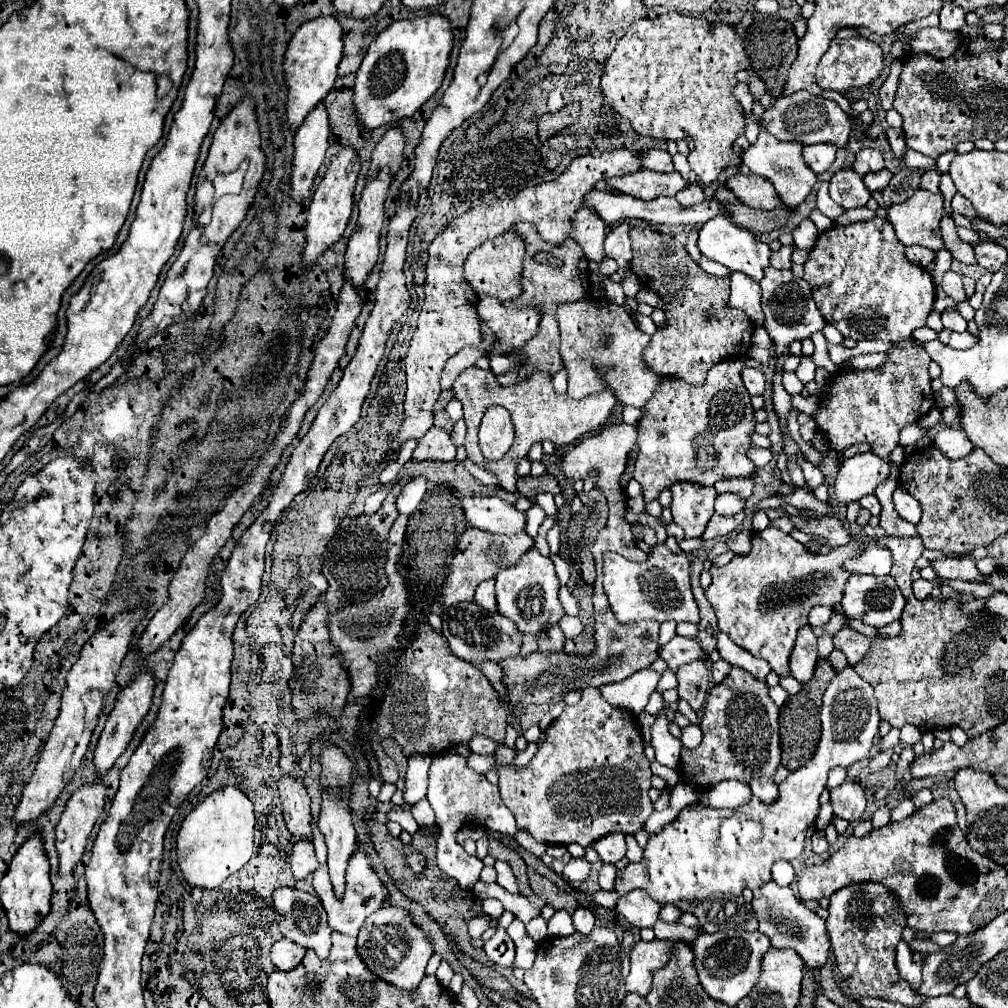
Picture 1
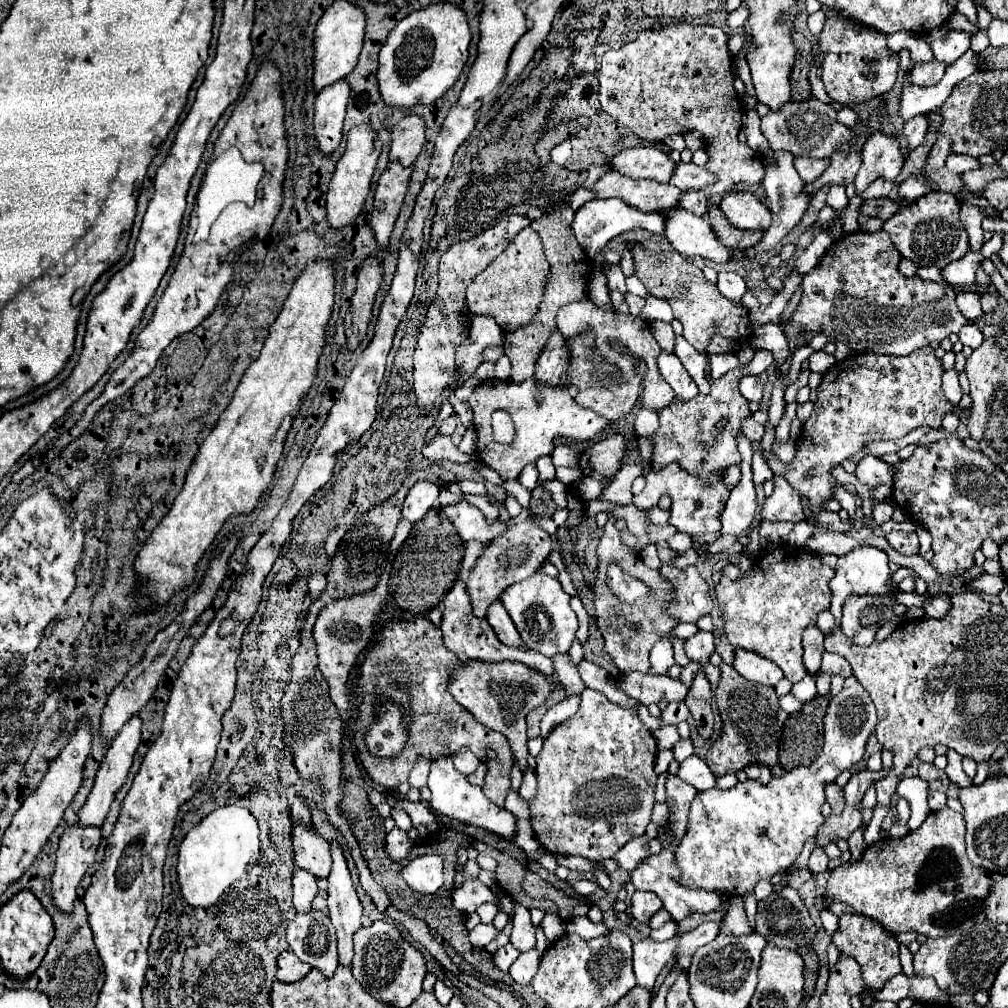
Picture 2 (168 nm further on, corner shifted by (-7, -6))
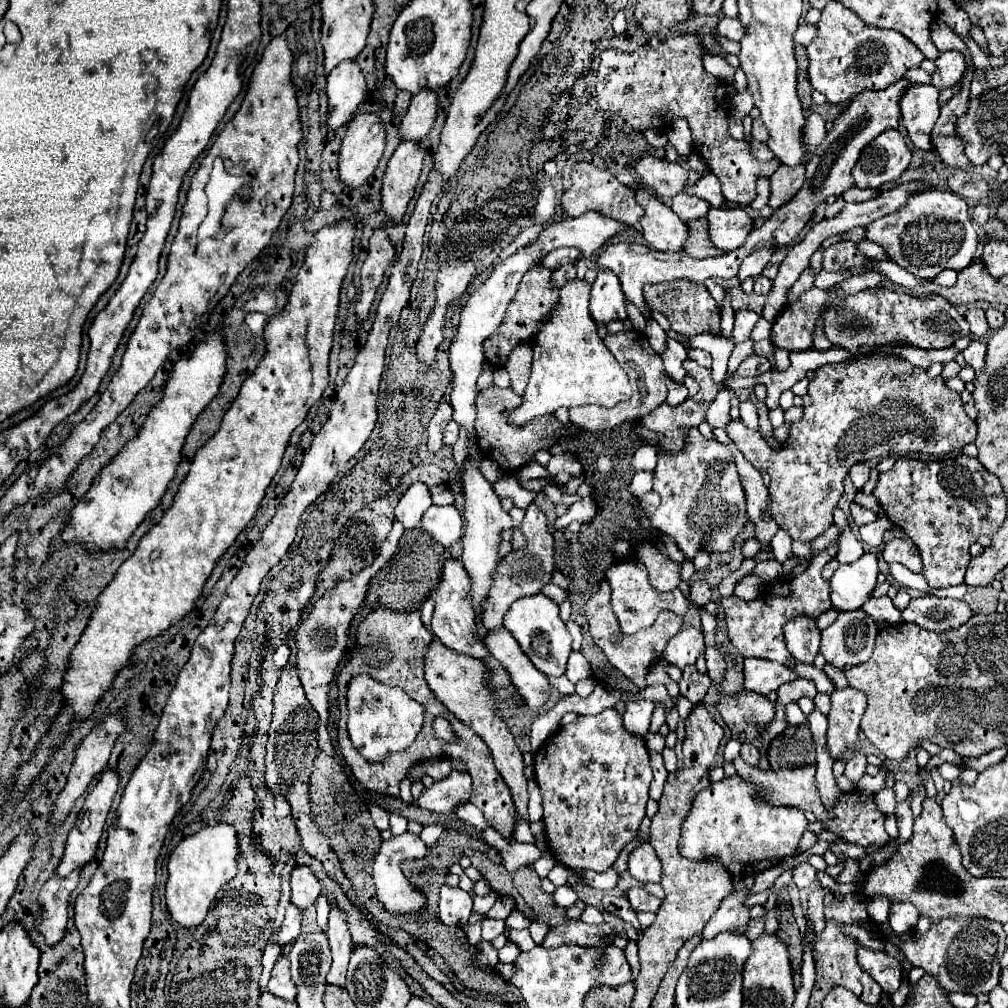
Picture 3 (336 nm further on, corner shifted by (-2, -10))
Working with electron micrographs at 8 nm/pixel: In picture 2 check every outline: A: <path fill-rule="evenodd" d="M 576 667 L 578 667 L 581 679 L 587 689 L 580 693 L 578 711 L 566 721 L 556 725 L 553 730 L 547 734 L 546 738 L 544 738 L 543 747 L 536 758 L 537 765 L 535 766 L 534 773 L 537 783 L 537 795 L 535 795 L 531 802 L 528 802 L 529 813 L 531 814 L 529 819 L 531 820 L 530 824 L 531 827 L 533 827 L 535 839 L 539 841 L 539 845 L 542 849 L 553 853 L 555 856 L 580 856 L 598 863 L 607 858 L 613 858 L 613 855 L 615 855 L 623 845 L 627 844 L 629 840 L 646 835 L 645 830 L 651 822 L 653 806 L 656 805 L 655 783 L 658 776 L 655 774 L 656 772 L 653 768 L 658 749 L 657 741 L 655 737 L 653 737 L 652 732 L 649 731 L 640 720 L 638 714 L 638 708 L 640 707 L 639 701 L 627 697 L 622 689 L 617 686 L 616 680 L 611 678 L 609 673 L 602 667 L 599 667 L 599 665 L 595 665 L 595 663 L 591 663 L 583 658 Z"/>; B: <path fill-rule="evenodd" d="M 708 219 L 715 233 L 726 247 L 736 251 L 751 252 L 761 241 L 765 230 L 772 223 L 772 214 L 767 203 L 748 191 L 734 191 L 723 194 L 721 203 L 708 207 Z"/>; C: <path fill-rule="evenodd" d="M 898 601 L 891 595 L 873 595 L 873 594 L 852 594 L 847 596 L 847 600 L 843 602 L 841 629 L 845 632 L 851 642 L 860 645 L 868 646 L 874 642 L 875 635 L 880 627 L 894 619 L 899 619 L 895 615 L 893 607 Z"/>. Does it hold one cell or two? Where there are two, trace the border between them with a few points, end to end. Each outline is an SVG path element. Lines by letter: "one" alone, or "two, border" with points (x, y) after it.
A: two, border (587, 689), (596, 689), (613, 702), (637, 711)
B: two, border (718, 206), (725, 217), (736, 226), (745, 229), (760, 228), (764, 230)
C: one

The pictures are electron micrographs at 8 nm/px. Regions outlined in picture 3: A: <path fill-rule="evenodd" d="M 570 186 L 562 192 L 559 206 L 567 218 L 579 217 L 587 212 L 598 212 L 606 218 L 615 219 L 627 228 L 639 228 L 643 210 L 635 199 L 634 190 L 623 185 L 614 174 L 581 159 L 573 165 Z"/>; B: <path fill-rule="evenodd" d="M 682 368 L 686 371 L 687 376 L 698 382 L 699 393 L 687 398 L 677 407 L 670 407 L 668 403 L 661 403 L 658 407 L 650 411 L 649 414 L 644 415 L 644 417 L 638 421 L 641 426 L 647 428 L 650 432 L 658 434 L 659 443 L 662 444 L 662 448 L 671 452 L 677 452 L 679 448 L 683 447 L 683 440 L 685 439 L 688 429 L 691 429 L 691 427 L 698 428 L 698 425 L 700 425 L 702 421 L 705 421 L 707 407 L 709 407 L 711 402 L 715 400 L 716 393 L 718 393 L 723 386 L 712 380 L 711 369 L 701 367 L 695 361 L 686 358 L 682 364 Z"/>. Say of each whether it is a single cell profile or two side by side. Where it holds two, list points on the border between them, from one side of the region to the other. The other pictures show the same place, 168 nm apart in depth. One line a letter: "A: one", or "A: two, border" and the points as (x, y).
A: one
B: one

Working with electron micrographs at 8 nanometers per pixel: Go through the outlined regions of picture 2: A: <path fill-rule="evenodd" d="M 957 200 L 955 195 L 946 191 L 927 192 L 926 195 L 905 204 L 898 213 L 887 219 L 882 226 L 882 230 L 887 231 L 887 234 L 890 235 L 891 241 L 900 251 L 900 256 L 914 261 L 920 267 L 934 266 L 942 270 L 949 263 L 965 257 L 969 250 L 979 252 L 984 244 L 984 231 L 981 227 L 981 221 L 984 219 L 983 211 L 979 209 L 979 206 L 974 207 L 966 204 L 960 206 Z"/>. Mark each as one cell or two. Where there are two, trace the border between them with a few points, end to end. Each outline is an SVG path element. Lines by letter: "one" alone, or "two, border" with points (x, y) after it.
A: two, border (960, 206), (959, 222), (967, 234), (967, 242), (970, 249)

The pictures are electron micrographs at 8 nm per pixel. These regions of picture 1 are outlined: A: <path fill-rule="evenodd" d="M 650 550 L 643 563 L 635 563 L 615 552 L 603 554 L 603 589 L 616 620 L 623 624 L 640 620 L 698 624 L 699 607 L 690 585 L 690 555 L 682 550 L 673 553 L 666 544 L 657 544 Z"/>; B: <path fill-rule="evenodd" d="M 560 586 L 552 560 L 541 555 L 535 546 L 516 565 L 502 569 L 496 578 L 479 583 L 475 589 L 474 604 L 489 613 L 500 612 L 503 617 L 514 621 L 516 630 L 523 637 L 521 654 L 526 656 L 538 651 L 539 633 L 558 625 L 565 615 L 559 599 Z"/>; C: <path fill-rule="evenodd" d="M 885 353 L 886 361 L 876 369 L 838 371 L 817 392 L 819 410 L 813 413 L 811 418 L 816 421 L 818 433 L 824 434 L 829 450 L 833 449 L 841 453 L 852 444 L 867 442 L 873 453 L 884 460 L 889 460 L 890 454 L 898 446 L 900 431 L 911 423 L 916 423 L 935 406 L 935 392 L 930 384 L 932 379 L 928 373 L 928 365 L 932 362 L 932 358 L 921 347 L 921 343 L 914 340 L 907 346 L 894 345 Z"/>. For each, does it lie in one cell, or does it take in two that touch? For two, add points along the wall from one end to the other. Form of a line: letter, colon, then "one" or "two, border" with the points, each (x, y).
A: one
B: two, border (495, 578), (494, 596), (497, 611)
C: one

